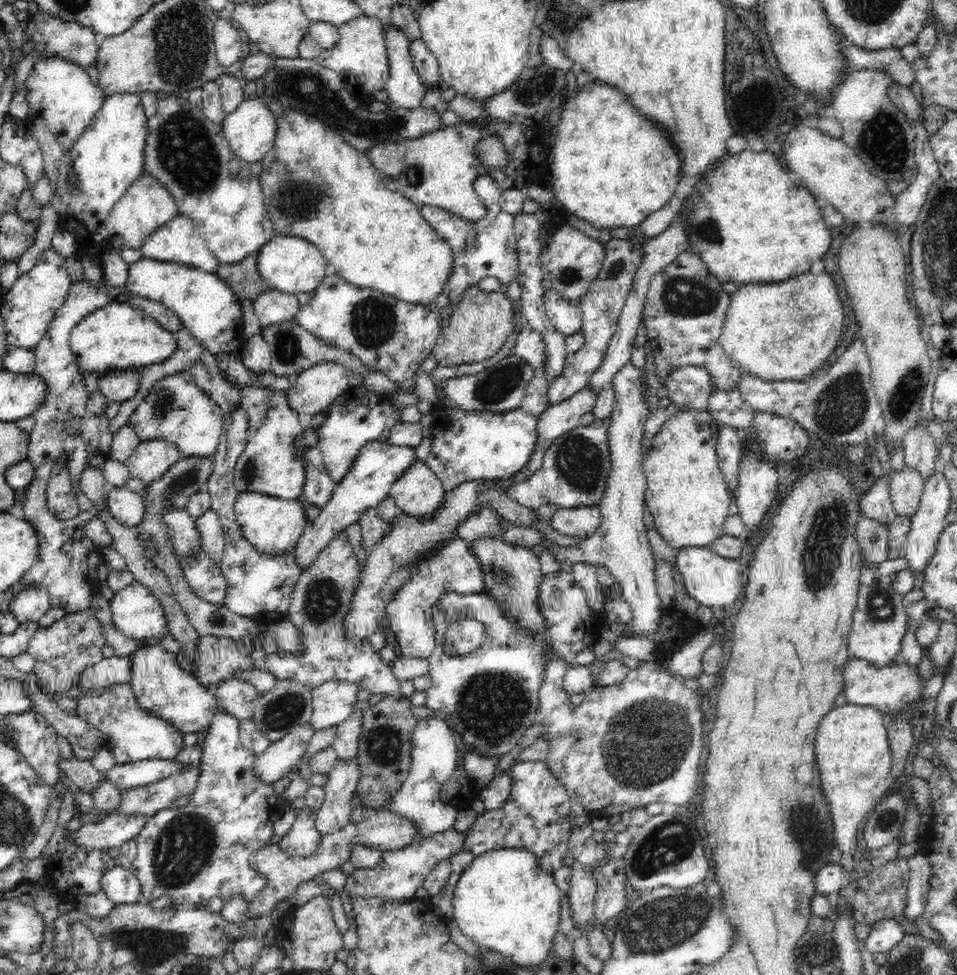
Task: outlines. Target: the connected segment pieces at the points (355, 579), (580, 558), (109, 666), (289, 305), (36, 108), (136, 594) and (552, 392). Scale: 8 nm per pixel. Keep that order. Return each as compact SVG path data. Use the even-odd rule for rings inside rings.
M345 530L338 532L332 541L318 554L318 557L308 568L300 574L294 594L289 604L289 610L285 618L290 620L298 630L301 649L296 652L277 650L264 656L266 670L276 679L290 679L302 683L306 688L314 689L330 681L348 681L360 689L368 690L372 694L390 695L398 699L406 698L400 691L400 682L394 676L392 667L376 652L368 638L364 640L351 640L345 638L344 621L350 614L352 595L359 583L357 554L354 553Z
M631 362L624 364L613 376L610 384L616 393L616 402L610 416L607 431L607 443L610 457L610 472L607 486L599 505L602 514L601 526L588 539L582 540L576 548L558 546L554 544L540 544L533 548L533 552L540 556L549 550L551 554L564 564L586 563L606 567L619 583L622 598L632 608L632 622L628 626L615 626L614 633L626 637L642 637L652 634L661 624L664 608L658 595L656 584L656 560L646 536L644 525L645 493L647 488L646 476L643 471L645 456L641 451L645 424L650 416L647 399L642 397L641 380L648 380L644 372L636 369Z
M114 655L103 658L94 666L86 668L81 672L77 683L65 695L76 700L82 692L98 692L102 688L114 686L114 684L126 684L131 675L131 655Z
M270 287L254 300L253 308L261 326L267 327L292 320L300 310L300 303L295 294L280 292Z
M61 56L38 60L24 89L33 116L43 118L63 152L72 148L72 144L84 134L106 96L105 92L90 80L82 66L63 60Z
M134 581L110 595L114 626L125 638L152 641L168 632L165 611L145 585Z
M630 236L626 239L612 237L602 245L605 248L605 255L601 262L599 276L596 276L596 280L592 280L586 294L583 294L578 300L583 320L580 332L584 335L585 343L578 352L566 356L566 366L564 366L562 374L554 382L549 383L547 392L549 404L556 404L587 386L589 378L607 355L607 348L611 336L616 332L622 307L626 304L632 290L643 250Z

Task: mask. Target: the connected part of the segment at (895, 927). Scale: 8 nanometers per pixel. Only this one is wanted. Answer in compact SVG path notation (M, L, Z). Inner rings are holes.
M894 919L878 920L871 925L871 931L863 940L862 948L871 954L886 955L905 936L901 923Z

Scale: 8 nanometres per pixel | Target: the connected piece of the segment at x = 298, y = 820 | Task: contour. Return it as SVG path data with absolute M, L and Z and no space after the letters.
M306 805L296 810L295 821L290 831L282 836L278 843L284 853L292 857L308 858L316 852L322 838L322 834L316 828L316 814L314 809Z

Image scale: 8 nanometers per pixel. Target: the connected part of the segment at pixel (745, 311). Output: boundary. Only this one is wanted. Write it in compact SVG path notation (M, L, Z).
M821 272L770 284L743 284L731 294L720 342L740 372L766 381L806 381L832 360L844 310L830 274Z

